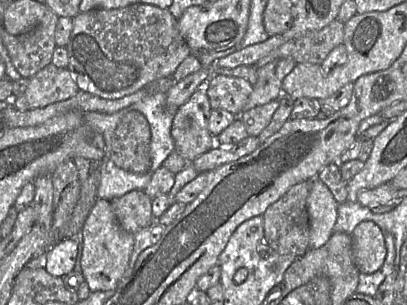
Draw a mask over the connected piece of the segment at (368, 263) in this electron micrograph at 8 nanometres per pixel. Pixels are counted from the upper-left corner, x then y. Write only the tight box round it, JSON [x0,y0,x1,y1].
[351,221,386,274]

